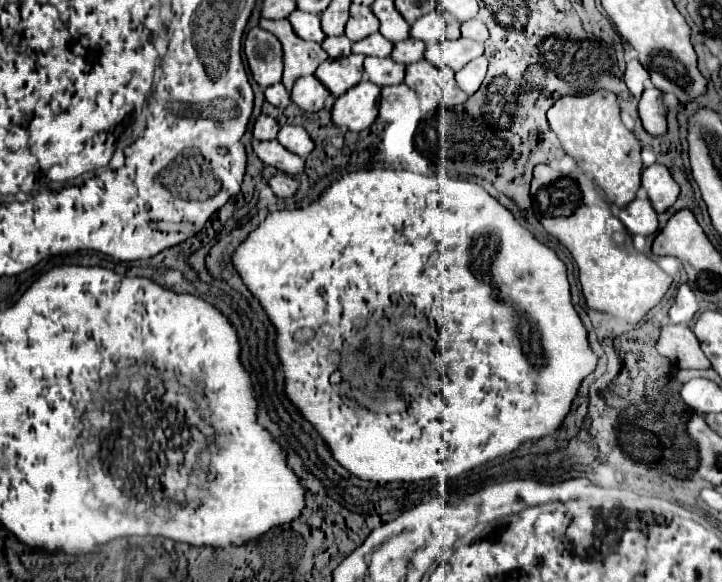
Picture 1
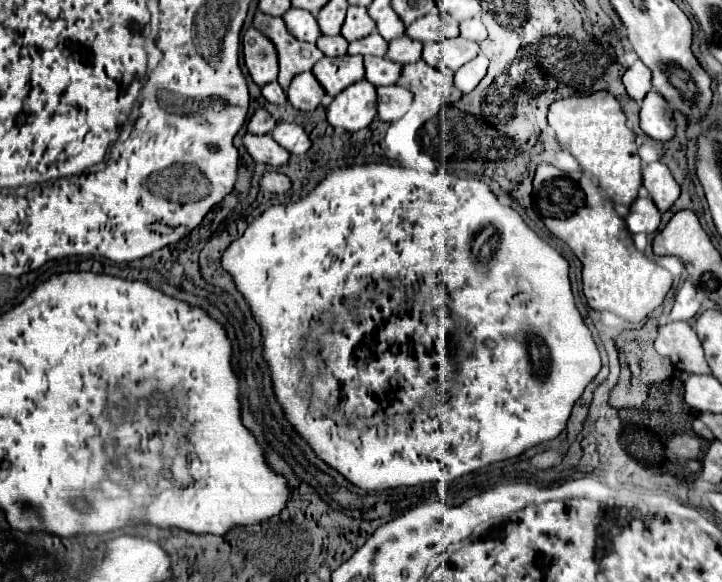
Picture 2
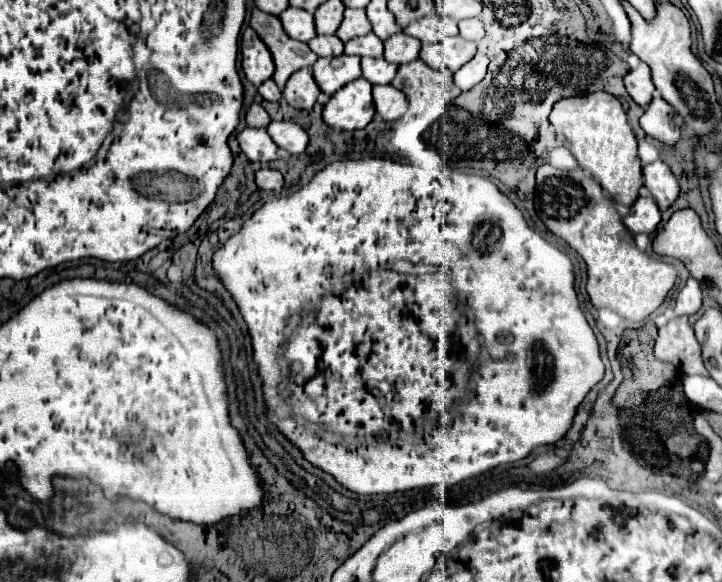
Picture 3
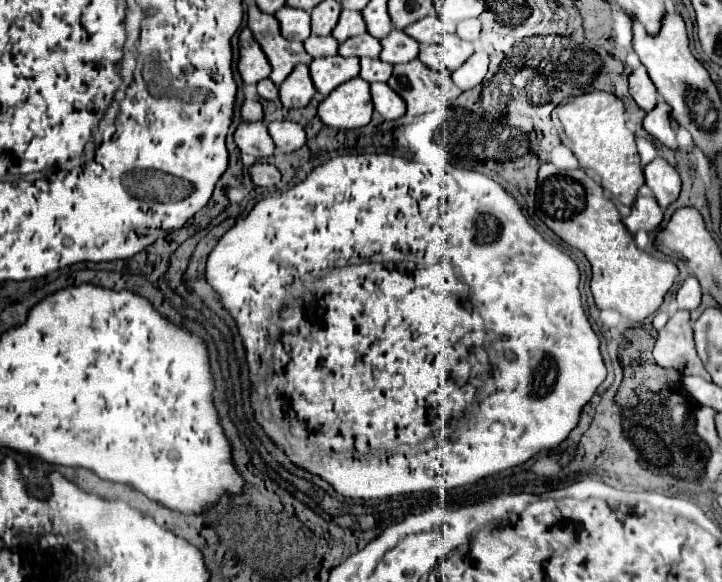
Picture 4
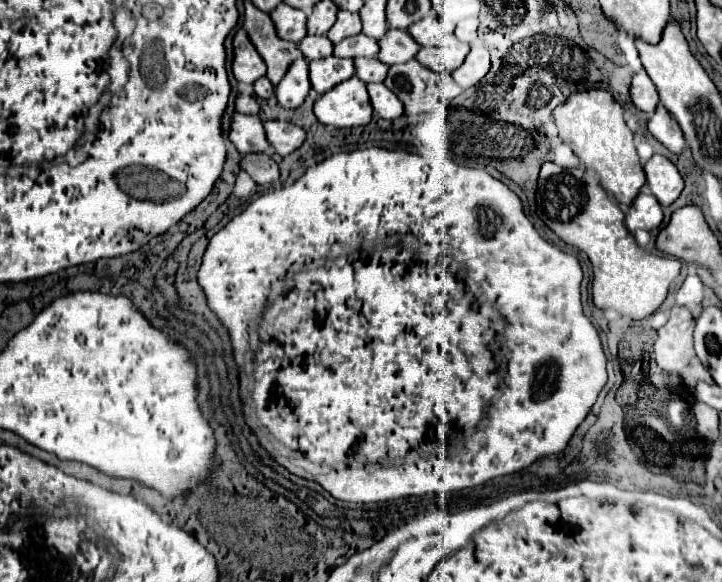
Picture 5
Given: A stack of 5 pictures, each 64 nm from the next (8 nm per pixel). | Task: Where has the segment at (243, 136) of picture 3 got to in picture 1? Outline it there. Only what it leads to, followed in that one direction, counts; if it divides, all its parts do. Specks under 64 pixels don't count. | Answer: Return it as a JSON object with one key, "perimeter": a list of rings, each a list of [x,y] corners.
{"perimeter":[[[252,140],[252,148],[256,156],[268,164],[278,168],[280,172],[286,174],[300,174],[304,170],[304,160],[298,158],[296,154],[288,152],[278,140]]]}

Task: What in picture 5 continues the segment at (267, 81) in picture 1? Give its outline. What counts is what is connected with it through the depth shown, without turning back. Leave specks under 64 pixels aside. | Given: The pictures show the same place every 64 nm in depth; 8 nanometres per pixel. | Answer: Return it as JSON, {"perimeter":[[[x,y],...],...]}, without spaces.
{"perimeter":[[[242,28],[236,30],[232,38],[232,46],[234,46],[234,58],[232,58],[234,78],[244,84],[254,84],[260,76],[264,76],[266,68],[260,60],[260,54],[252,48],[252,42],[248,40]]]}

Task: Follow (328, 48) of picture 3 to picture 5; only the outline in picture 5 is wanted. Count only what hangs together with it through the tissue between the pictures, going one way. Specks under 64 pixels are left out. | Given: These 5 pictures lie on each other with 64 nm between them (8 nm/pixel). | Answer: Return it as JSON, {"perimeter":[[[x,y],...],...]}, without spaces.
{"perimeter":[[[304,36],[298,46],[306,60],[316,60],[332,54],[332,42],[326,36]]]}

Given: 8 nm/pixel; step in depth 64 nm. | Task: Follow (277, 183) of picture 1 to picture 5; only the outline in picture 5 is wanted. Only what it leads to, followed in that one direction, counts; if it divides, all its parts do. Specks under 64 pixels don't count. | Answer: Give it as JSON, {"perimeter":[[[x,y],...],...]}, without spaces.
{"perimeter":[[[248,154],[240,160],[240,166],[242,170],[246,170],[250,174],[250,178],[256,182],[256,184],[272,184],[274,180],[280,178],[280,172],[278,172],[278,166],[276,162],[268,156],[268,154]]]}

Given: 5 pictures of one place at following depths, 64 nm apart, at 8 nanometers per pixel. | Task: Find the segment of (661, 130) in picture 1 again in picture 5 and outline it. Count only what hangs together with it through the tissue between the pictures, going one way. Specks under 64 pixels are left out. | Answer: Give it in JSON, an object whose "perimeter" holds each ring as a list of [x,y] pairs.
{"perimeter":[[[658,104],[654,116],[648,120],[648,130],[650,134],[660,140],[672,154],[682,154],[684,150],[684,134],[676,120],[670,116],[670,112]]]}

